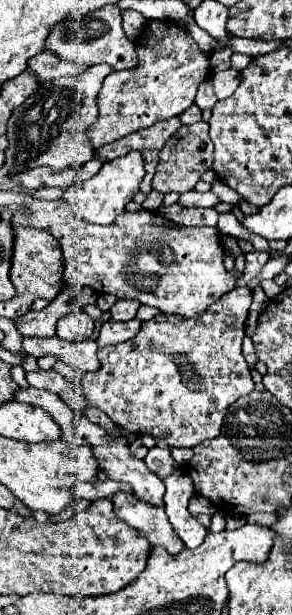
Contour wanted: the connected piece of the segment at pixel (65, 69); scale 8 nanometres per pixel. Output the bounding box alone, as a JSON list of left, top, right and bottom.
[27,50,83,84]

